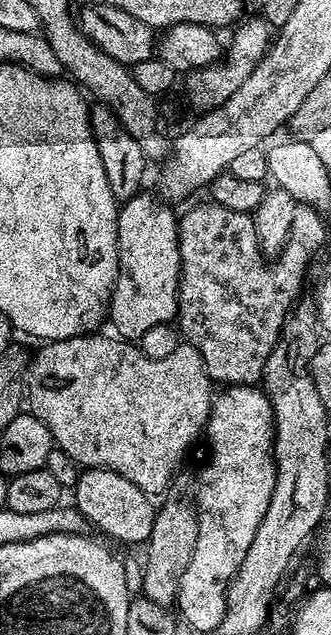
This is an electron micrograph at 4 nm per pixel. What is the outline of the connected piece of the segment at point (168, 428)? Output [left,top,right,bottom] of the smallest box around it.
[24,335,212,495]

